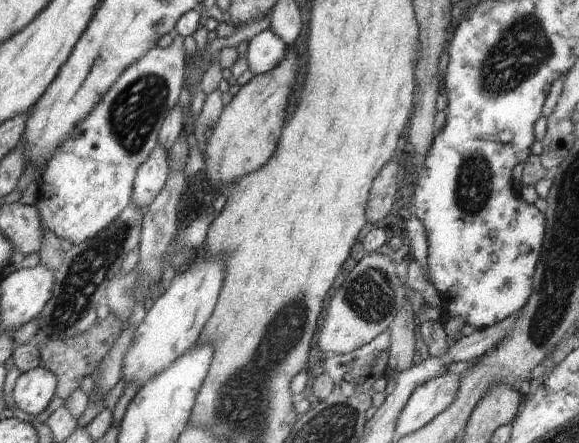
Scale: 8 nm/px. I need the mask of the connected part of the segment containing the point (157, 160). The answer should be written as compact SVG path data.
M157 144L137 170L132 187L132 204L138 210L147 209L158 198L168 174L167 151Z

